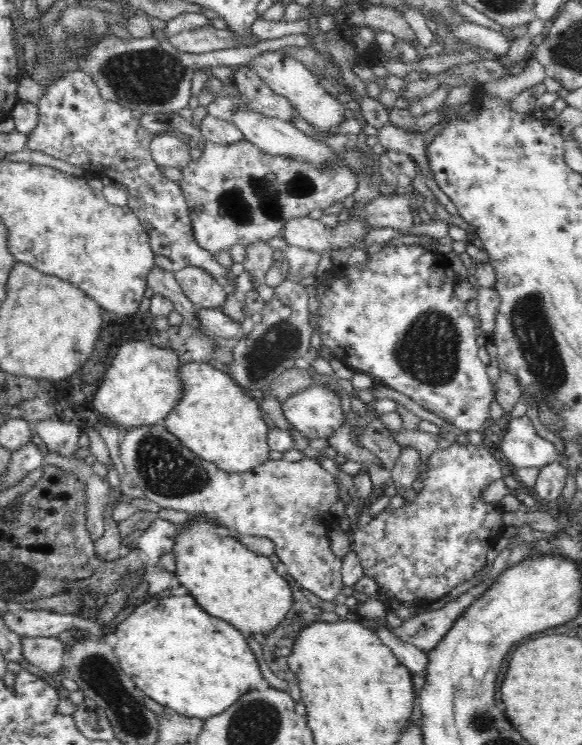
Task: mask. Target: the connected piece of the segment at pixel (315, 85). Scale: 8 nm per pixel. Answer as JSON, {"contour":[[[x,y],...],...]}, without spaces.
{"contour":[[[283,49],[264,52],[249,62],[249,67],[263,80],[267,81],[274,92],[285,96],[298,110],[298,117],[306,119],[320,131],[330,131],[344,122],[344,103],[338,101],[320,86],[316,75],[296,58],[286,55]]]}

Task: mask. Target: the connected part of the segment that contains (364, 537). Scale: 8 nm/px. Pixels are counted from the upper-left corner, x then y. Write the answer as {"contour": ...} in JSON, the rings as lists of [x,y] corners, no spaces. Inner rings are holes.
{"contour":[[[456,441],[448,448],[436,449],[430,454],[426,469],[427,477],[423,482],[423,489],[417,494],[415,501],[406,504],[406,506],[401,501],[391,503],[391,505],[386,507],[377,515],[377,517],[372,518],[367,525],[364,525],[363,527],[355,527],[351,531],[351,536],[352,549],[358,553],[360,562],[364,567],[365,575],[373,578],[380,587],[380,590],[382,590],[387,596],[394,596],[402,602],[414,602],[414,607],[428,609],[449,599],[450,590],[456,588],[458,584],[470,580],[478,570],[484,568],[486,563],[486,552],[488,552],[488,550],[490,550],[490,548],[502,538],[504,528],[507,526],[504,525],[504,522],[502,521],[502,514],[505,512],[504,509],[502,509],[502,506],[500,506],[499,503],[484,503],[482,497],[480,497],[480,494],[484,492],[484,488],[488,488],[488,486],[490,486],[495,480],[503,478],[502,467],[499,461],[484,447],[484,444],[477,445],[474,443],[468,443],[466,445],[458,444]]]}

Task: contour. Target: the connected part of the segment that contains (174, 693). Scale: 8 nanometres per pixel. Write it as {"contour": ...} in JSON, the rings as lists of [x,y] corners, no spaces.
{"contour":[[[190,595],[148,597],[141,601],[131,608],[128,618],[118,624],[112,642],[121,670],[146,696],[173,711],[203,721],[228,710],[244,692],[256,689],[263,679],[258,660],[246,644],[246,638],[232,628],[232,624],[224,624],[224,620],[205,612]]]}

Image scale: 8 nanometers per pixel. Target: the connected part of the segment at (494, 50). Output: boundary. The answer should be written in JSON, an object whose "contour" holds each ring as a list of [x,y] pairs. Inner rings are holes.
{"contour":[[[464,21],[449,30],[456,38],[466,43],[471,43],[479,50],[489,51],[492,56],[507,56],[511,41],[503,33],[484,27],[480,24]]]}

